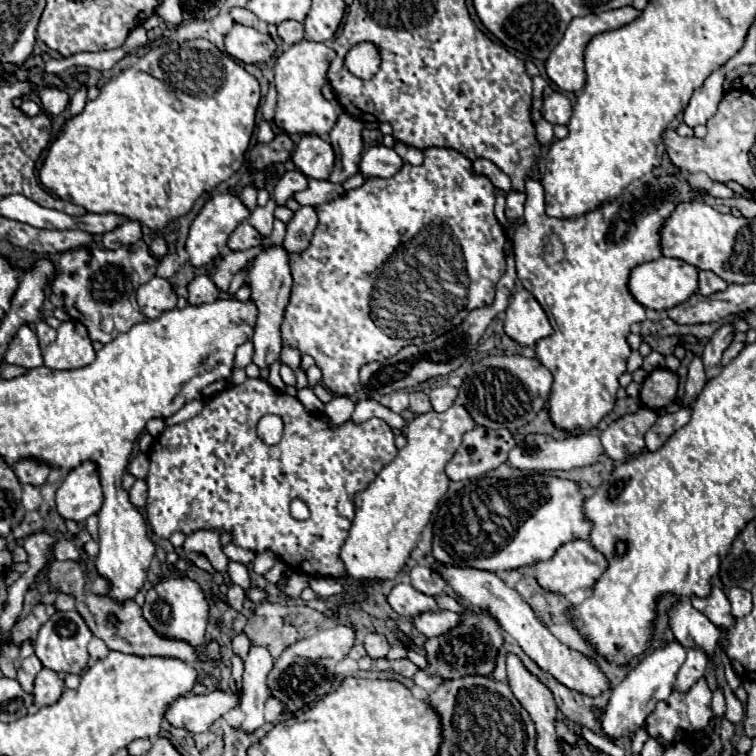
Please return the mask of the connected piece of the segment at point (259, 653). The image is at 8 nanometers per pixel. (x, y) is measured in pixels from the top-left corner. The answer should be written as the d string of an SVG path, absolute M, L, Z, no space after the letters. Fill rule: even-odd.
M250 646L244 660L244 684L242 684L242 702L240 708L246 714L242 728L246 732L256 730L264 724L264 702L270 696L266 678L274 666L270 652L262 646Z

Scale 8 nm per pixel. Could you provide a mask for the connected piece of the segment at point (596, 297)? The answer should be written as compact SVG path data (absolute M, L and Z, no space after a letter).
M668 174L664 178L652 176L652 182L640 184L634 190L624 192L618 200L606 202L602 208L586 212L572 220L558 220L546 216L542 210L542 184L536 180L526 182L526 212L524 224L516 224L512 250L516 258L516 274L522 286L538 300L544 312L552 318L550 324L554 334L542 338L536 344L538 360L552 372L554 386L548 400L548 410L554 426L564 428L568 434L576 434L576 428L588 432L600 422L616 402L616 390L620 388L618 376L626 372L626 360L630 356L630 346L626 336L634 322L646 320L646 308L634 300L628 290L628 278L632 268L642 262L650 262L662 256L660 230L672 214L674 206L682 202L692 202L698 198L696 190L684 180L682 174Z

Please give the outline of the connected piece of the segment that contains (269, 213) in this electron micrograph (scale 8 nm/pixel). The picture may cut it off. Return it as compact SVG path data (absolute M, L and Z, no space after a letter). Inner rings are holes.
M273 197L268 201L268 206L264 208L256 208L250 216L248 216L248 224L254 226L262 236L268 236L272 232L272 224L274 224L275 216L274 210L277 204Z

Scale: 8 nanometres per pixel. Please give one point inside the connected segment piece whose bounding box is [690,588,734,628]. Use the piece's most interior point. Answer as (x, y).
(716, 606)

